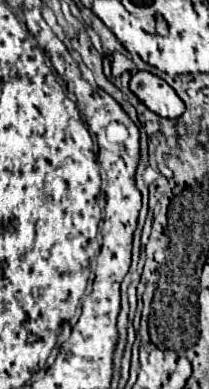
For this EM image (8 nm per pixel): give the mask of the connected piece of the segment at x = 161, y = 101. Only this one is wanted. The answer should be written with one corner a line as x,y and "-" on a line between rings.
138,71
130,79
130,91
156,115
166,119
178,119
184,113
184,103
176,91
160,77

